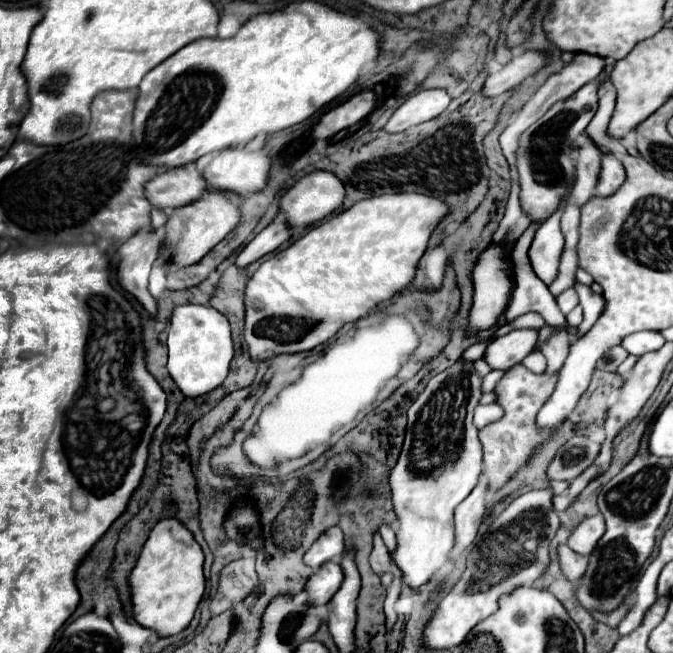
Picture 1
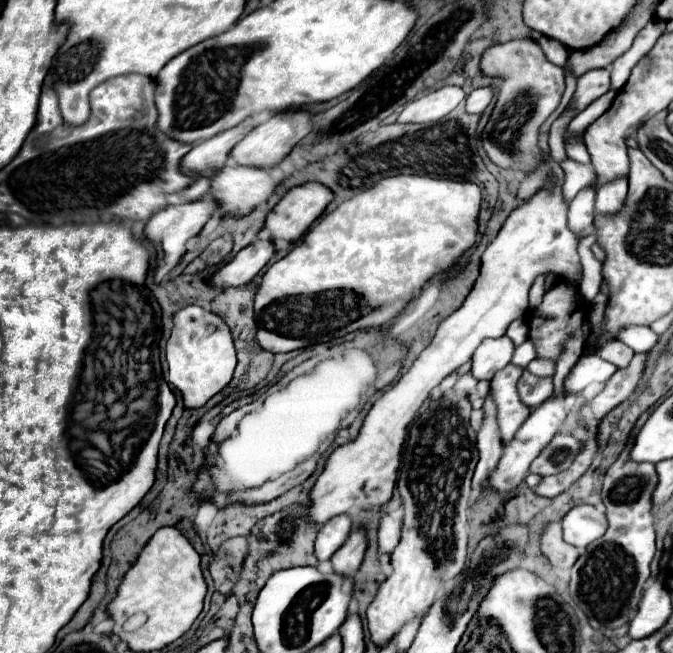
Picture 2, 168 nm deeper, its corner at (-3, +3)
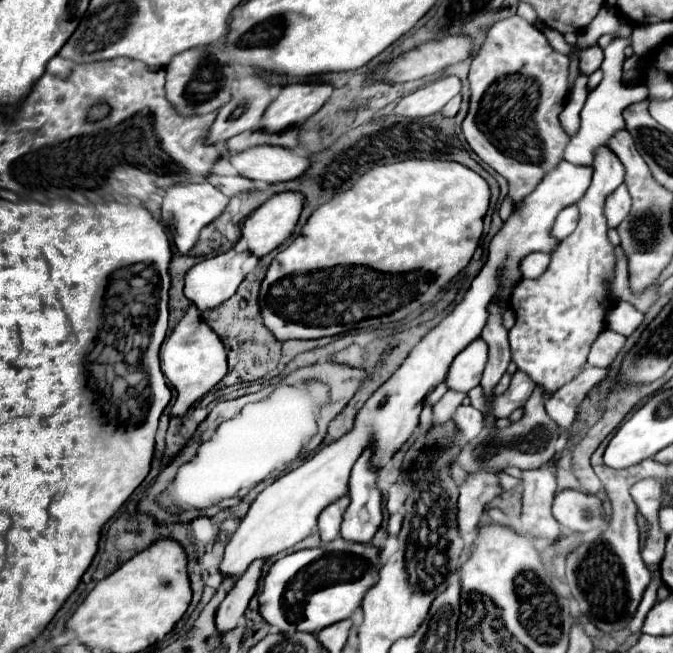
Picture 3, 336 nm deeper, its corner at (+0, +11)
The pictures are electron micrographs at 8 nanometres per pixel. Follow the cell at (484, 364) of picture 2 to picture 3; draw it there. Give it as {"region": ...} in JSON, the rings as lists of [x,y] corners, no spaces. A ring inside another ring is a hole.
{"region":[[[483,338],[473,340],[453,360],[453,364],[449,368],[449,376],[447,376],[447,386],[453,390],[459,390],[459,392],[469,392],[471,388],[475,388],[481,380],[485,364],[487,364],[487,354],[489,354],[489,348],[487,348],[485,340]]]}

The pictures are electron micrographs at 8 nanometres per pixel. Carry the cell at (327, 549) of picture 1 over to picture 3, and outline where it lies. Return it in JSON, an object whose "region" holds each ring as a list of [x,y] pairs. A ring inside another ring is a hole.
{"region":[[[343,496],[341,500],[337,500],[329,508],[325,508],[325,512],[321,512],[321,516],[319,516],[321,542],[331,542],[339,536],[339,528],[341,528],[347,506],[349,506],[349,498]]]}

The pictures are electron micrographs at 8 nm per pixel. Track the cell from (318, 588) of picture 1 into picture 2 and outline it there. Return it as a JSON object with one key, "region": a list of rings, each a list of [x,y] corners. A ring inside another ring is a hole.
{"region":[[[358,526],[350,532],[348,540],[336,550],[336,554],[330,558],[332,566],[338,574],[342,576],[352,576],[362,560],[364,560],[364,552],[368,548],[368,538],[366,538],[366,528]]]}

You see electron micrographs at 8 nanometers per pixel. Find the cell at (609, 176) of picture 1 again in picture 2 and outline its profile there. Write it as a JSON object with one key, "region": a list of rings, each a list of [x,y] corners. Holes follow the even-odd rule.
{"region":[[[618,178],[610,184],[602,184],[596,194],[596,212],[598,214],[610,214],[614,216],[620,212],[628,192],[628,178]]]}

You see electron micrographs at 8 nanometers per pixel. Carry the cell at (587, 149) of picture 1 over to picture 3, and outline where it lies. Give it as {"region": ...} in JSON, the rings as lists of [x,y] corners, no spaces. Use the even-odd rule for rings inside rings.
{"region":[[[577,204],[567,206],[565,210],[559,212],[557,222],[553,226],[553,236],[563,240],[565,236],[569,236],[573,232],[573,228],[577,228],[577,220],[579,220],[579,212],[577,212]]]}

